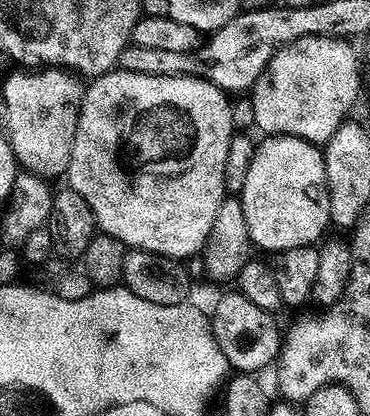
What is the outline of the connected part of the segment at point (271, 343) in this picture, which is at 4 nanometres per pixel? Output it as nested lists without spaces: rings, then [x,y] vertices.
[[[229,290],[229,295],[224,295],[216,303],[216,308],[210,311],[212,320],[212,332],[218,341],[218,349],[222,349],[222,353],[229,368],[235,369],[240,373],[260,373],[263,367],[268,367],[277,362],[280,357],[280,349],[282,346],[282,327],[276,324],[277,316],[266,309],[258,309],[258,305],[253,305],[246,297],[242,297],[239,291]]]

